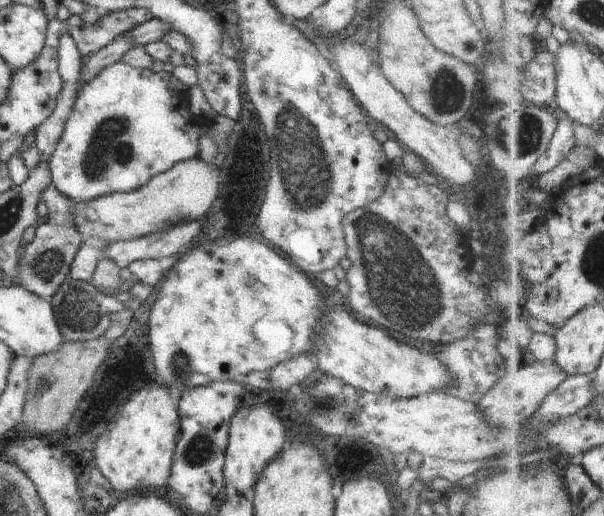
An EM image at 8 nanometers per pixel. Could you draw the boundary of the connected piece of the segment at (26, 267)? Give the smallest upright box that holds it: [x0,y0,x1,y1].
[16,183,83,298]

